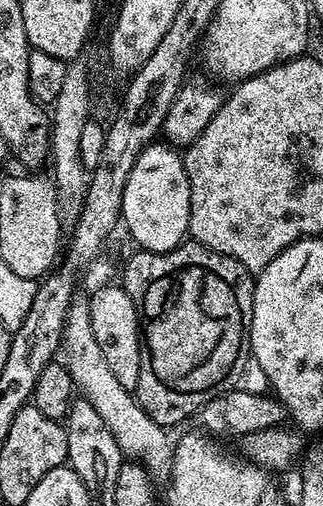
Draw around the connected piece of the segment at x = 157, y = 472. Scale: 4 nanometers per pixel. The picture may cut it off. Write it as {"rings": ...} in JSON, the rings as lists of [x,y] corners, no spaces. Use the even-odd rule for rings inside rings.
{"rings":[[[77,293],[70,308],[66,312],[66,324],[60,340],[59,357],[64,367],[70,372],[73,387],[86,399],[102,416],[102,420],[118,440],[121,455],[135,460],[148,469],[148,475],[157,483],[164,484],[172,477],[173,439],[168,439],[169,431],[154,420],[136,401],[133,391],[122,388],[114,372],[106,364],[102,356],[102,348],[98,348],[98,340],[94,340],[94,324],[90,324],[89,295]]]}

